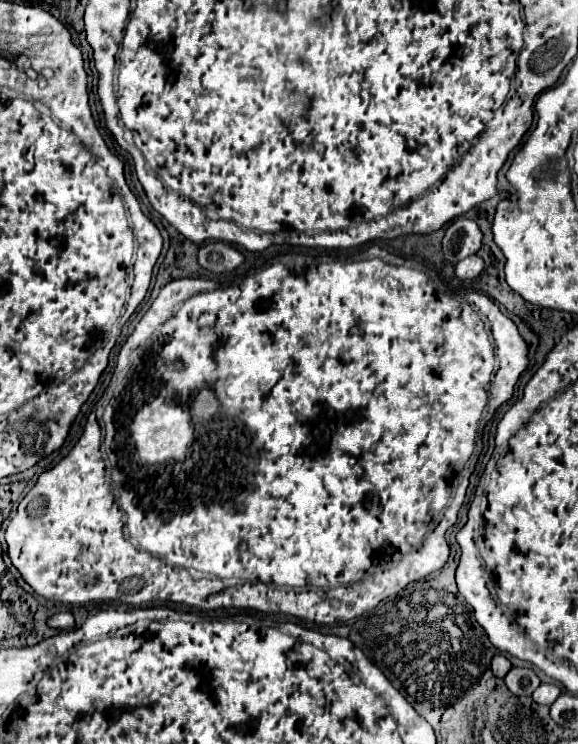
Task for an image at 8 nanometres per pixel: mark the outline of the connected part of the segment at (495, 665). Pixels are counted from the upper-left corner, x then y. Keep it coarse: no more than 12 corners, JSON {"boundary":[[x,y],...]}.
{"boundary":[[494,655],[492,671],[504,677],[512,665],[504,655]]}

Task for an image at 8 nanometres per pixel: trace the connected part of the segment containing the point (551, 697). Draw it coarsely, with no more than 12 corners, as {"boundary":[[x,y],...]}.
{"boundary":[[542,683],[532,699],[552,705],[562,689],[556,683]]}

